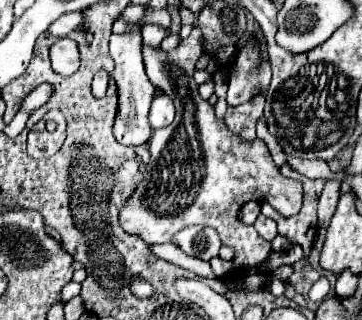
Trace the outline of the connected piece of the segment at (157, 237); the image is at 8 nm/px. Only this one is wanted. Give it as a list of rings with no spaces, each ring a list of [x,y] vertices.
[[[195,27],[191,31],[191,35],[187,39],[181,39],[179,47],[173,49],[171,53],[165,53],[159,47],[155,49],[155,47],[143,45],[143,63],[145,63],[147,75],[157,89],[161,89],[165,95],[169,95],[173,99],[173,103],[177,107],[177,117],[169,127],[153,131],[153,137],[149,143],[151,159],[143,173],[143,181],[137,185],[137,189],[127,199],[123,209],[119,209],[119,225],[123,227],[123,231],[145,239],[145,243],[169,243],[173,239],[173,235],[179,229],[183,229],[183,213],[189,213],[191,225],[209,225],[209,227],[217,229],[221,243],[229,245],[237,251],[237,259],[235,259],[237,265],[255,267],[263,259],[267,259],[267,255],[271,253],[271,243],[261,239],[253,227],[241,223],[239,211],[241,211],[243,203],[247,203],[247,201],[267,202],[284,217],[291,217],[299,213],[299,209],[301,209],[303,187],[301,187],[301,181],[287,179],[279,173],[279,169],[275,167],[275,163],[271,159],[267,145],[261,139],[241,141],[239,135],[233,135],[231,131],[227,131],[227,125],[223,123],[223,119],[215,117],[213,105],[209,101],[201,99],[201,95],[197,91],[197,83],[193,79],[195,63],[199,61],[201,53],[203,53],[201,39],[203,39],[203,35]]]

